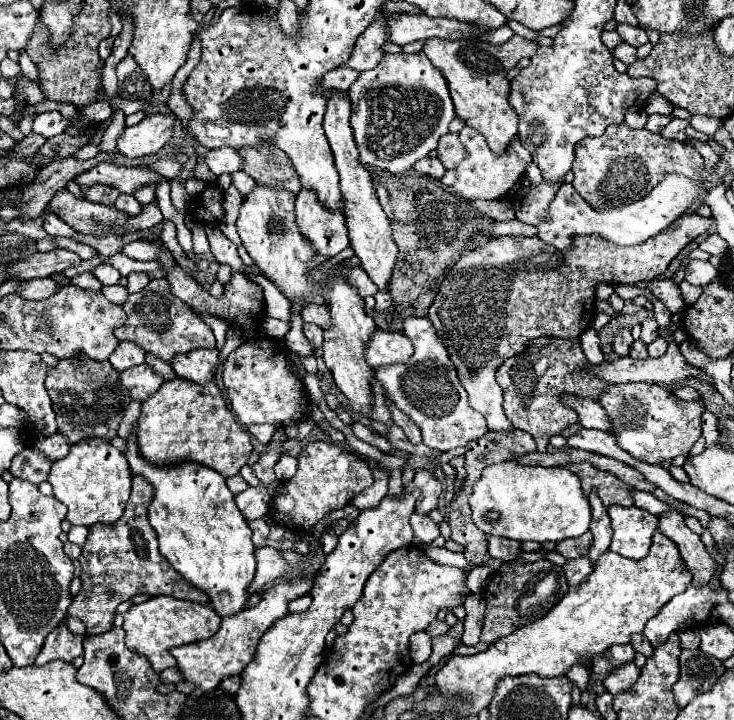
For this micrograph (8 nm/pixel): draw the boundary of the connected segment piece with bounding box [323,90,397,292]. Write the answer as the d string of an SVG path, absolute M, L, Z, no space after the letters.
M333 90L333 96L327 102L323 128L325 128L327 140L335 156L335 166L341 176L341 194L345 200L345 220L349 228L349 242L351 242L355 256L361 260L361 268L369 274L369 278L377 284L377 288L385 292L395 258L397 258L397 246L393 244L393 238L389 232L389 220L375 194L371 174L359 164L359 158L357 158L359 152L353 142L353 130L349 126L349 116L351 116L351 102L349 102L347 92Z

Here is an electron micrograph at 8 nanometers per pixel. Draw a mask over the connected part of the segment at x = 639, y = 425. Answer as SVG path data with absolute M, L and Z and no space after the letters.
M617 384L609 386L599 404L605 408L613 430L611 434L617 438L617 444L643 462L663 462L673 460L693 448L693 444L701 438L699 418L705 412L701 402L685 402L679 400L671 390L659 384Z

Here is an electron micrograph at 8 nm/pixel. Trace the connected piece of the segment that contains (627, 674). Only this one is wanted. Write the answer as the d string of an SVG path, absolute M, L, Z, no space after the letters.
M629 662L629 664L621 664L613 672L609 672L609 676L603 680L603 684L611 694L617 694L617 692L623 692L625 688L629 688L637 678L639 678L639 668L633 662Z

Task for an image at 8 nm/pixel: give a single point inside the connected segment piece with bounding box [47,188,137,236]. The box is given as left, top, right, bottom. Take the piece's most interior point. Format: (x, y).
(84, 217)

